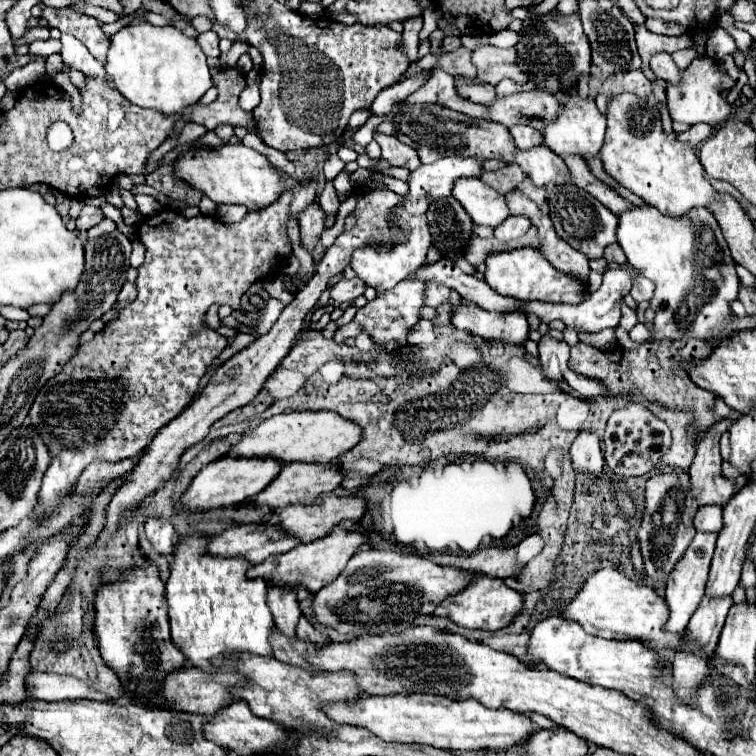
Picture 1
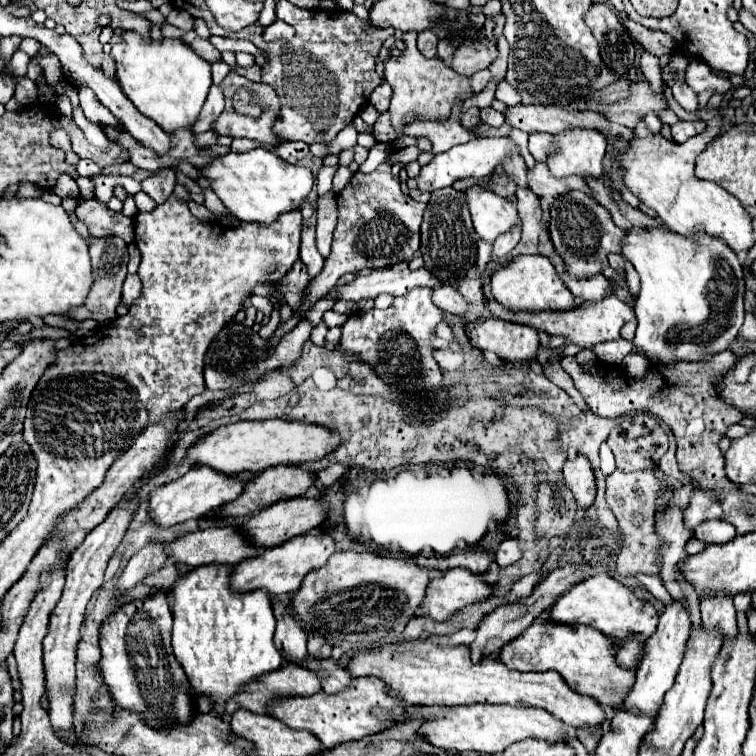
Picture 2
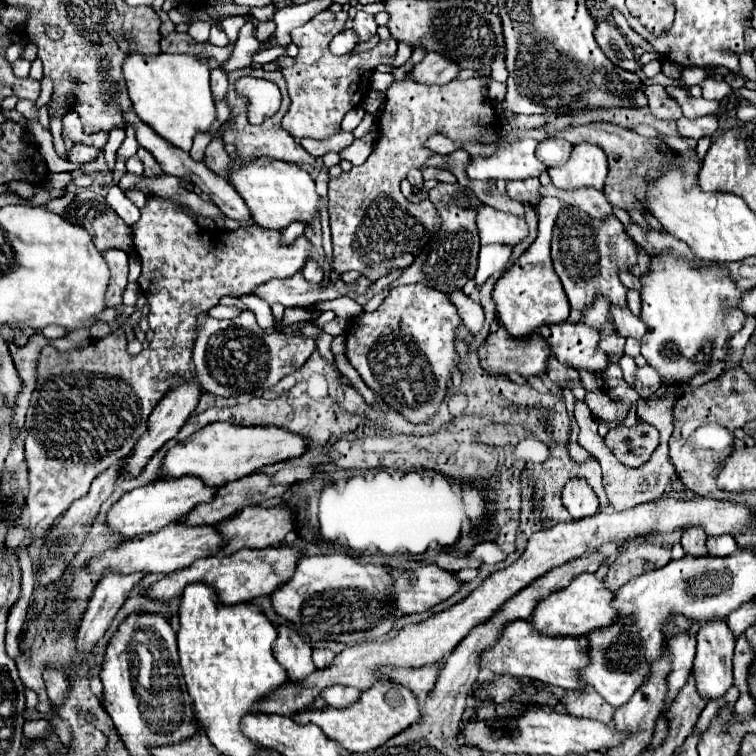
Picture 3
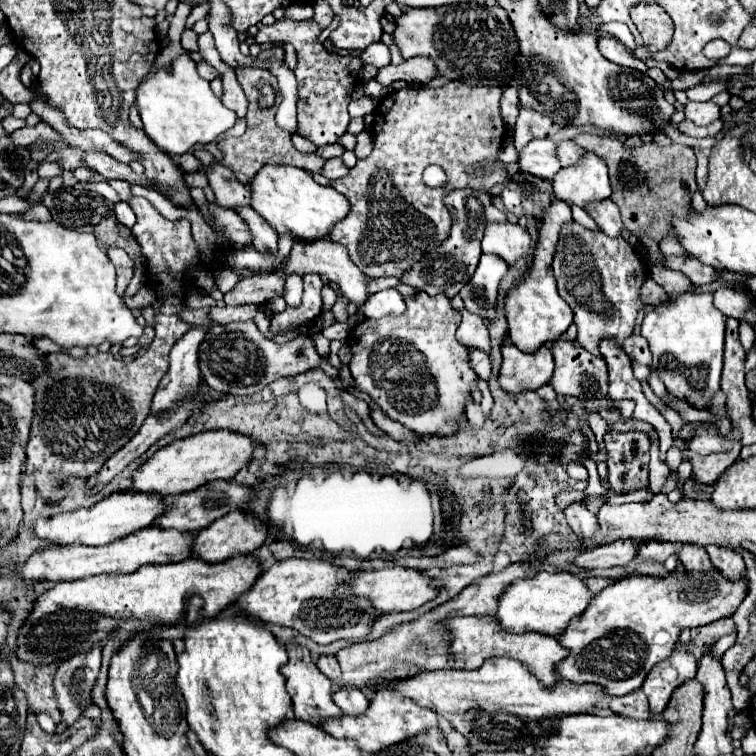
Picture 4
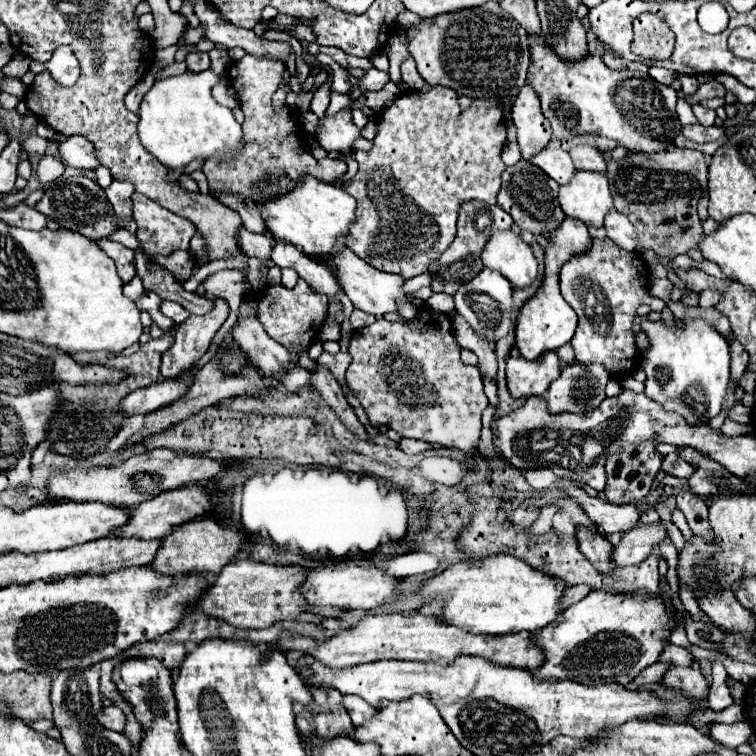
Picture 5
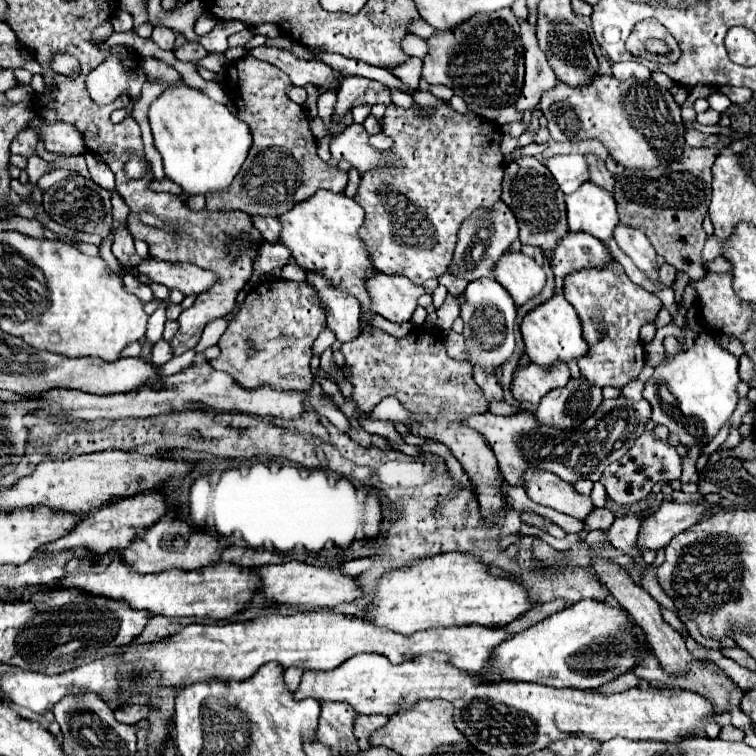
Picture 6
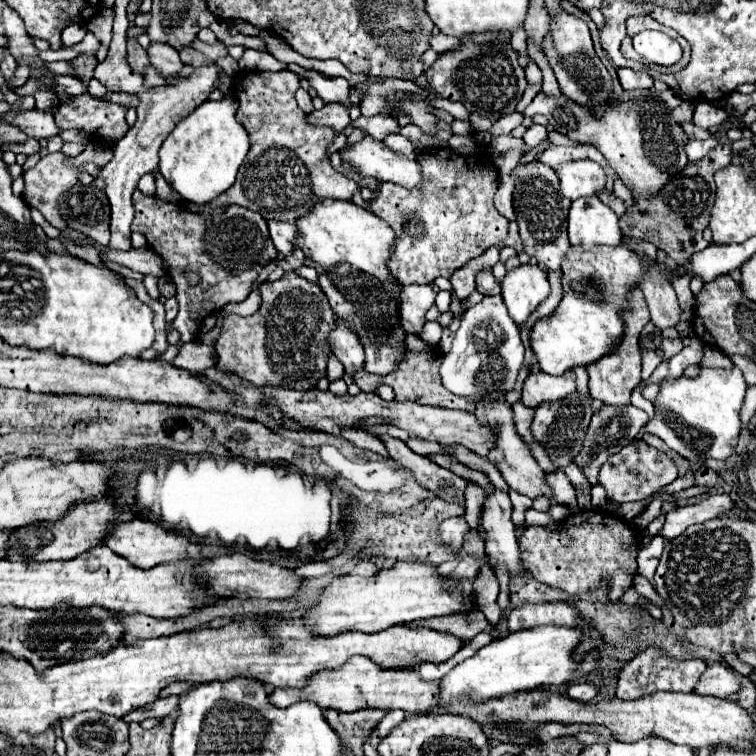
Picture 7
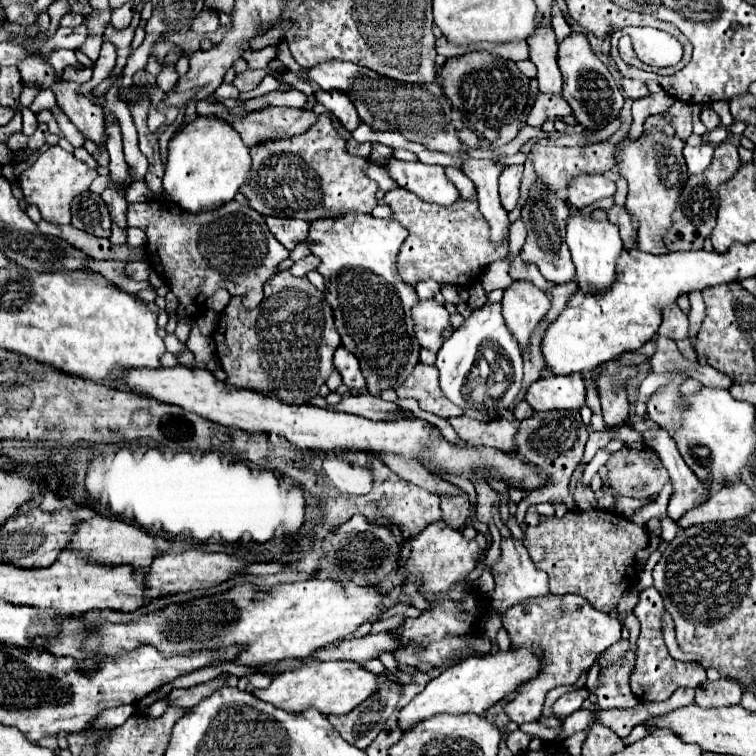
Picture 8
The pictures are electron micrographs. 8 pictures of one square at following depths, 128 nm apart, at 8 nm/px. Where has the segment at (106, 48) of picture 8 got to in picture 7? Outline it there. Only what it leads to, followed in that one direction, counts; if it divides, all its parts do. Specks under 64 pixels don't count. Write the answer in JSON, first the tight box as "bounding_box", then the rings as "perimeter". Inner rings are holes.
{"bounding_box":[86,8,114,46],"perimeter":[[[106,8],[106,12],[104,12],[102,16],[96,16],[96,18],[92,18],[92,20],[86,24],[88,30],[90,30],[104,46],[110,44],[112,20],[114,20],[114,10],[112,10],[112,8]]]}

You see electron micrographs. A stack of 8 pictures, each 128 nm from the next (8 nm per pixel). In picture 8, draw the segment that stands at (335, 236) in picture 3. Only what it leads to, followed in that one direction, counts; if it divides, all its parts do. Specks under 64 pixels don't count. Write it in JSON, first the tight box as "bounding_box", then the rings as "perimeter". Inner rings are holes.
{"bounding_box":[384,188,510,288],"perimeter":[[[396,188],[396,190],[390,190],[390,192],[384,194],[384,204],[390,206],[392,220],[396,220],[400,226],[404,226],[408,230],[408,238],[404,240],[404,244],[400,248],[400,256],[398,256],[398,274],[410,286],[416,286],[420,280],[432,278],[440,284],[446,282],[446,284],[470,288],[480,278],[484,266],[488,266],[494,260],[506,258],[508,252],[510,252],[508,248],[496,248],[496,244],[492,244],[492,238],[488,236],[488,222],[484,220],[484,216],[480,216],[476,200],[458,198],[456,204],[452,204],[450,208],[444,208],[444,206],[438,206],[438,204],[424,202],[408,190]]]}

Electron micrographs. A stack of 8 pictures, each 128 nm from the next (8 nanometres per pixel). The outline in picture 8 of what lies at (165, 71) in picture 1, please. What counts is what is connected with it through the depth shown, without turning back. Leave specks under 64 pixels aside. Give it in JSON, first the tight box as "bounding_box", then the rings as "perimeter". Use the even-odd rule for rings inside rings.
{"bounding_box":[164,75,282,212],"perimeter":[[[266,75],[255,89],[241,93],[238,100],[258,98],[269,92],[280,90],[282,87],[282,84],[275,77]],[[198,116],[184,124],[168,142],[164,192],[188,212],[230,202],[248,180],[250,152],[240,134],[218,116]]]}

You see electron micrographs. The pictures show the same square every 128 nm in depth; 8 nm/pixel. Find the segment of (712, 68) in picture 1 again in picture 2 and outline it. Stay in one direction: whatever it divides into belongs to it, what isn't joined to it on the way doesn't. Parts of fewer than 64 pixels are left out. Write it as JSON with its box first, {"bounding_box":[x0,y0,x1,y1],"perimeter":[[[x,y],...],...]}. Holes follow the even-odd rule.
{"bounding_box":[620,106,754,254],"perimeter":[[[706,106],[698,114],[698,120],[704,120],[706,130],[700,136],[694,136],[684,144],[678,144],[662,138],[660,134],[650,132],[650,128],[644,124],[644,118],[640,118],[634,126],[636,140],[632,140],[632,144],[624,148],[624,156],[620,156],[620,166],[624,168],[624,184],[638,200],[656,210],[658,218],[670,230],[682,236],[692,236],[696,230],[704,228],[706,234],[726,240],[726,244],[736,254],[748,252],[754,246],[752,216],[744,210],[740,200],[726,192],[722,186],[694,176],[694,158],[720,133],[722,114],[718,108],[710,110],[710,106]]]}

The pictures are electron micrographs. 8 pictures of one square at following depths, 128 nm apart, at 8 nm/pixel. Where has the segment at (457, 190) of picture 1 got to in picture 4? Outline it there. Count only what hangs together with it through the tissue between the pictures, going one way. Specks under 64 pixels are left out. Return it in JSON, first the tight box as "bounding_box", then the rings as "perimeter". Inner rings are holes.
{"bounding_box":[482,222,530,266],"perimeter":[[[490,222],[486,224],[482,238],[482,252],[492,252],[504,258],[510,266],[526,256],[530,250],[530,234],[514,222]]]}

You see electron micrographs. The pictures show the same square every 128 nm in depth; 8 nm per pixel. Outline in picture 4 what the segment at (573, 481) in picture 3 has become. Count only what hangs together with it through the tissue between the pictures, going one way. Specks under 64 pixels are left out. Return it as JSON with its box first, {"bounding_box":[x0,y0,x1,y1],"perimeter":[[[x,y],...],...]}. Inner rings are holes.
{"bounding_box":[564,502,598,538],"perimeter":[[[574,502],[568,508],[564,508],[564,516],[566,516],[570,528],[574,530],[574,534],[580,538],[590,538],[598,530],[598,520],[586,508],[584,502]]]}

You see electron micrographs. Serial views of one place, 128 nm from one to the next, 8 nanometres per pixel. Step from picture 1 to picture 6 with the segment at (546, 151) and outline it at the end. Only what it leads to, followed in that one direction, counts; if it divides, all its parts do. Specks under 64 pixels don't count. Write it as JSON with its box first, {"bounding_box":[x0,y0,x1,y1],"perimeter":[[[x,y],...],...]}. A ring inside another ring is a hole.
{"bounding_box":[614,224,664,290],"perimeter":[[[618,224],[614,228],[614,240],[618,242],[620,250],[632,258],[632,262],[650,278],[656,282],[656,286],[662,290],[664,286],[658,282],[658,266],[656,266],[656,252],[650,244],[650,240],[644,236],[644,232],[630,228],[626,224]]]}

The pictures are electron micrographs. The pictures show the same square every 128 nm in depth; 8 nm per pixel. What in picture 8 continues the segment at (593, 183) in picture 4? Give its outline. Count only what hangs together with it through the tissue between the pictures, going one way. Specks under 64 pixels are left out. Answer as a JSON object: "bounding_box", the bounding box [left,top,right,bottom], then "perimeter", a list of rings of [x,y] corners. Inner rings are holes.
{"bounding_box":[566,210,624,292],"perimeter":[[[574,210],[574,214],[568,220],[568,234],[566,244],[572,252],[572,262],[576,266],[576,282],[580,288],[590,288],[594,292],[606,290],[616,276],[616,260],[620,252],[624,250],[622,238],[618,234],[616,224],[610,220],[596,220],[590,214],[584,214],[582,210]]]}

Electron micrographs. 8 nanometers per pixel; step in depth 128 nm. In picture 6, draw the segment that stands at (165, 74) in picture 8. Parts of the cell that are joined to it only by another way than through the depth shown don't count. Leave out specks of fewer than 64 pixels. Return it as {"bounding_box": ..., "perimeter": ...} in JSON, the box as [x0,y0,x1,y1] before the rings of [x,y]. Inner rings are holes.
{"bounding_box":[152,24,176,50],"perimeter":[[[156,24],[156,26],[154,26],[154,32],[152,32],[152,40],[154,40],[162,50],[172,50],[174,40],[176,40],[176,34],[174,34],[172,28],[166,28],[166,26]]]}

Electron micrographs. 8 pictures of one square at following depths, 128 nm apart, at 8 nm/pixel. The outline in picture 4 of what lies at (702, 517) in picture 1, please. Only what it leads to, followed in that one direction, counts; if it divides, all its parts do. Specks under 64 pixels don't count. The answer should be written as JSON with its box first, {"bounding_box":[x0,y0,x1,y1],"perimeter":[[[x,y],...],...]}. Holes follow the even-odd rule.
{"bounding_box":[706,546,746,580],"perimeter":[[[708,546],[706,548],[710,554],[712,564],[730,580],[742,580],[746,574],[746,564],[742,560],[742,554],[732,550],[732,548],[722,548],[722,546]]]}

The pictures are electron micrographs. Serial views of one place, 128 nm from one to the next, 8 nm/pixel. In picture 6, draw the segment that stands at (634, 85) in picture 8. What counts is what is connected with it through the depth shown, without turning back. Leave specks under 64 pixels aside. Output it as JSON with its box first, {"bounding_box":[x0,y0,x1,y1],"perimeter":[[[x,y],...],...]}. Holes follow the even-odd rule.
{"bounding_box":[612,62,650,80],"perimeter":[[[616,62],[616,64],[612,64],[612,74],[618,80],[626,80],[626,78],[646,80],[646,78],[650,78],[650,70],[646,66],[642,66],[640,62]]]}

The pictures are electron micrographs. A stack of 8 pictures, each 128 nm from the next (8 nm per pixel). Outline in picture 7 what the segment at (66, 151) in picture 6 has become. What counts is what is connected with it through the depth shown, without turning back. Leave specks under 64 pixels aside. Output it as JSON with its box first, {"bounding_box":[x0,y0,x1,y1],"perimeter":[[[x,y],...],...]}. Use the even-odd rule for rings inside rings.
{"bounding_box":[4,110,60,140],"perimeter":[[[30,110],[30,112],[18,112],[18,114],[8,112],[4,118],[36,140],[50,140],[52,136],[60,134],[60,128],[56,126],[54,116],[50,112],[42,112],[42,110]]]}

